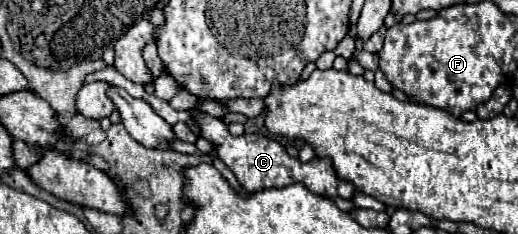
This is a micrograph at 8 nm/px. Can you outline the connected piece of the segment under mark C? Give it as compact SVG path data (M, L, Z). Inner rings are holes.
M190 109L194 113L192 121L196 123L196 127L200 129L200 137L208 139L210 143L216 145L216 153L218 157L234 171L236 179L250 191L260 191L260 189L270 189L270 187L286 187L290 183L306 183L306 187L316 193L316 195L322 195L322 197L336 197L336 193L344 199L350 199L352 193L354 193L354 185L348 183L348 181L342 181L336 177L334 173L334 167L332 167L332 161L330 159L320 159L320 157L314 157L310 163L300 163L298 159L290 157L286 153L286 149L272 141L272 139L266 139L264 135L240 135L240 137L232 137L226 123L222 119L216 119L200 109Z

